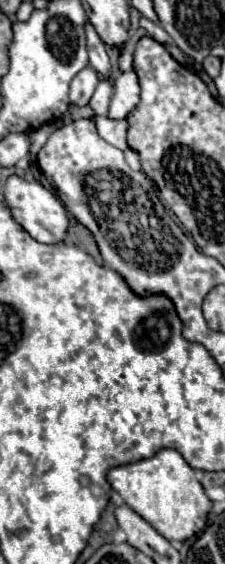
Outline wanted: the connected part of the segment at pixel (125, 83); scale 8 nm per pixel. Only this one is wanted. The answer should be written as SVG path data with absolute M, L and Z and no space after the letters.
M124 71L121 77L113 81L113 99L109 105L109 119L125 119L127 113L134 109L140 101L140 85L136 73Z

